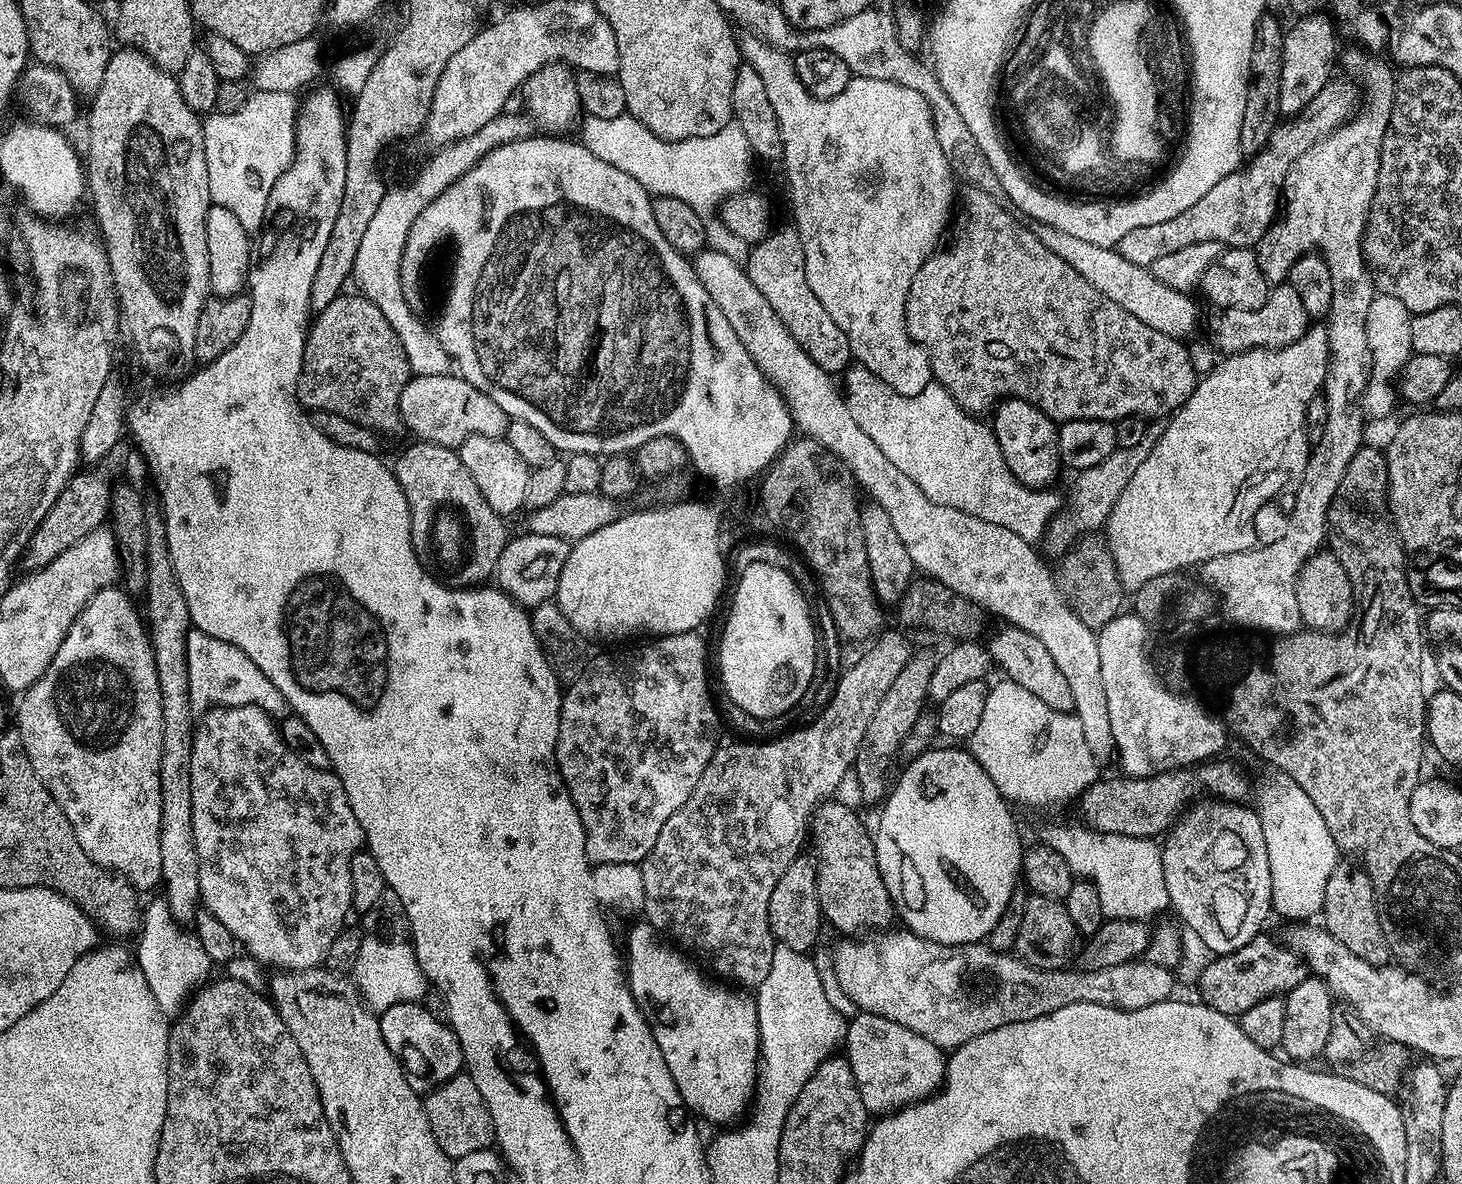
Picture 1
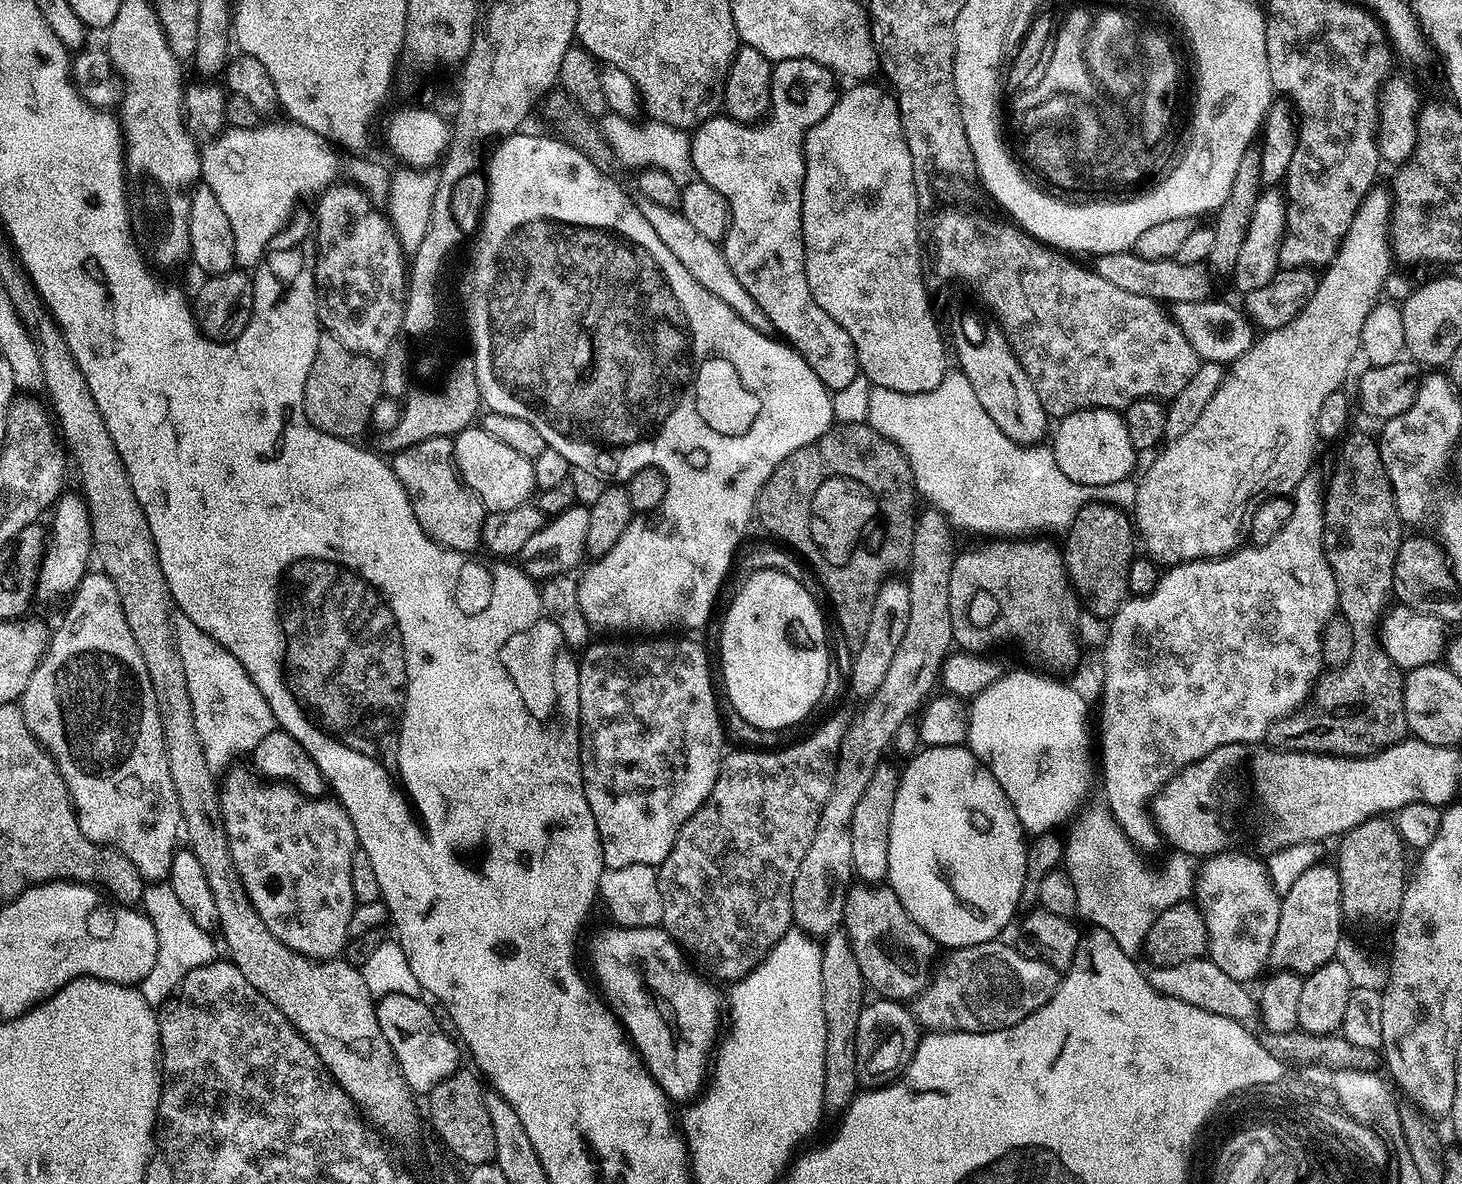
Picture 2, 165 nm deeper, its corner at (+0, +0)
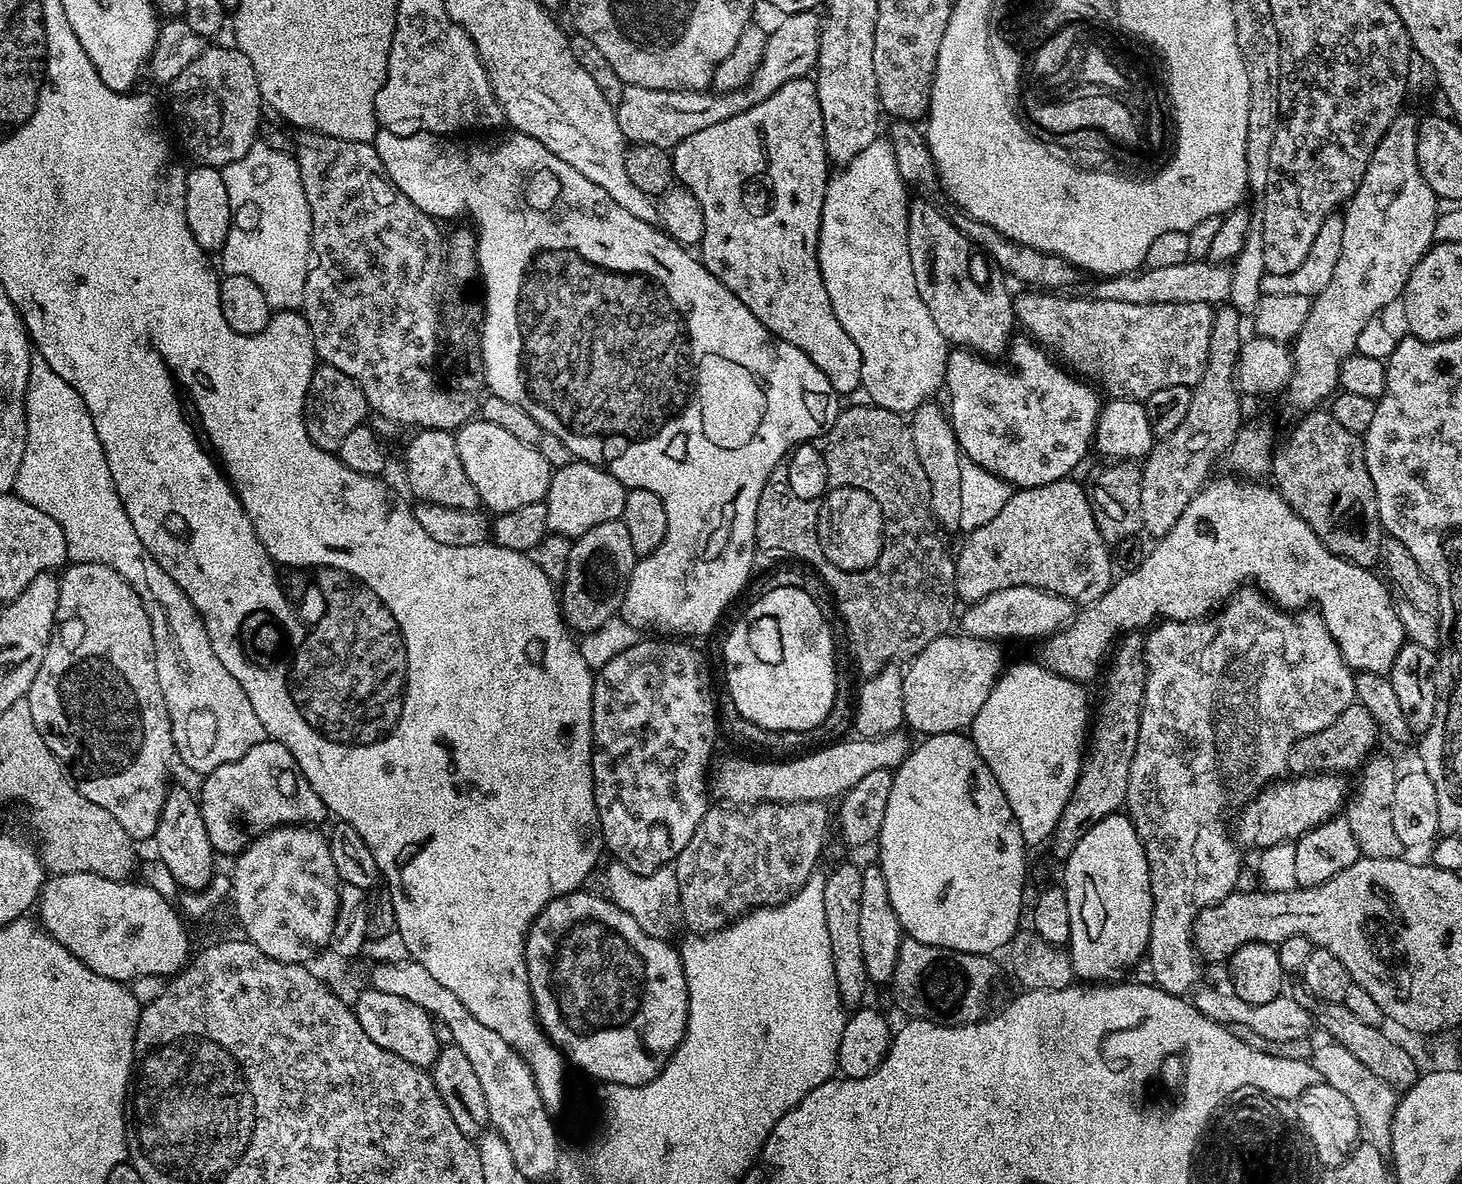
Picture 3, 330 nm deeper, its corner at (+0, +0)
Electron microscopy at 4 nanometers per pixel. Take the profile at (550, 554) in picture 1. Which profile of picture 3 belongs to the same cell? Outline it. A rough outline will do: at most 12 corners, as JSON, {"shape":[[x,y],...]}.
{"shape":[[555,469],[549,533],[575,538],[624,515],[626,489],[609,472]]}

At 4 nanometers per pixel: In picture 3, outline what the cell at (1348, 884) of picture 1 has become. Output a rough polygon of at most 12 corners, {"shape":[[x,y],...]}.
{"shape":[[1393,760],[1361,765],[1346,819],[1361,855],[1399,859]]}

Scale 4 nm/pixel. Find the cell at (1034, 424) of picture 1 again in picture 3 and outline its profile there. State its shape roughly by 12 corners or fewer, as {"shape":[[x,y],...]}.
{"shape":[[928,200],[908,205],[914,286],[949,345],[1003,357],[1005,273]]}

